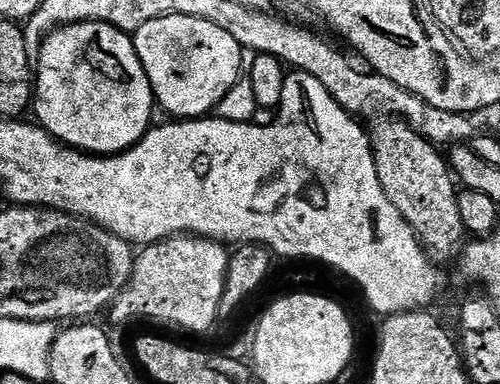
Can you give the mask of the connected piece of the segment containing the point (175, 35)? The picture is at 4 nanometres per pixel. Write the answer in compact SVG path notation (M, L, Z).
M165 16L144 22L132 34L136 54L148 74L159 109L171 112L174 118L202 118L213 113L218 103L236 86L242 76L243 48L220 26L204 22L204 18Z

